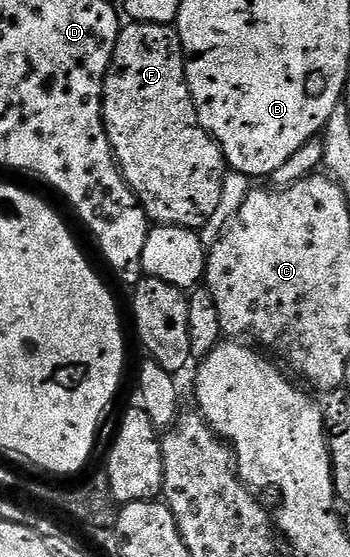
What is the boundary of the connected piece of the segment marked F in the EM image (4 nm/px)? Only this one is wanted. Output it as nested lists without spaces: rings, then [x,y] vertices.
[[[128,22],[120,29],[120,37],[116,43],[116,49],[112,55],[112,61],[108,72],[104,75],[104,129],[108,135],[108,141],[112,152],[116,156],[116,164],[120,173],[124,175],[124,181],[134,190],[138,202],[144,208],[149,221],[153,225],[165,224],[166,226],[182,226],[183,228],[201,229],[204,224],[216,219],[216,211],[219,210],[219,203],[222,197],[223,178],[226,173],[226,161],[224,152],[220,145],[212,139],[209,132],[200,124],[196,113],[196,107],[192,101],[192,95],[188,89],[188,79],[184,73],[184,47],[180,44],[180,36],[176,33],[175,27],[171,24],[137,24]]]

